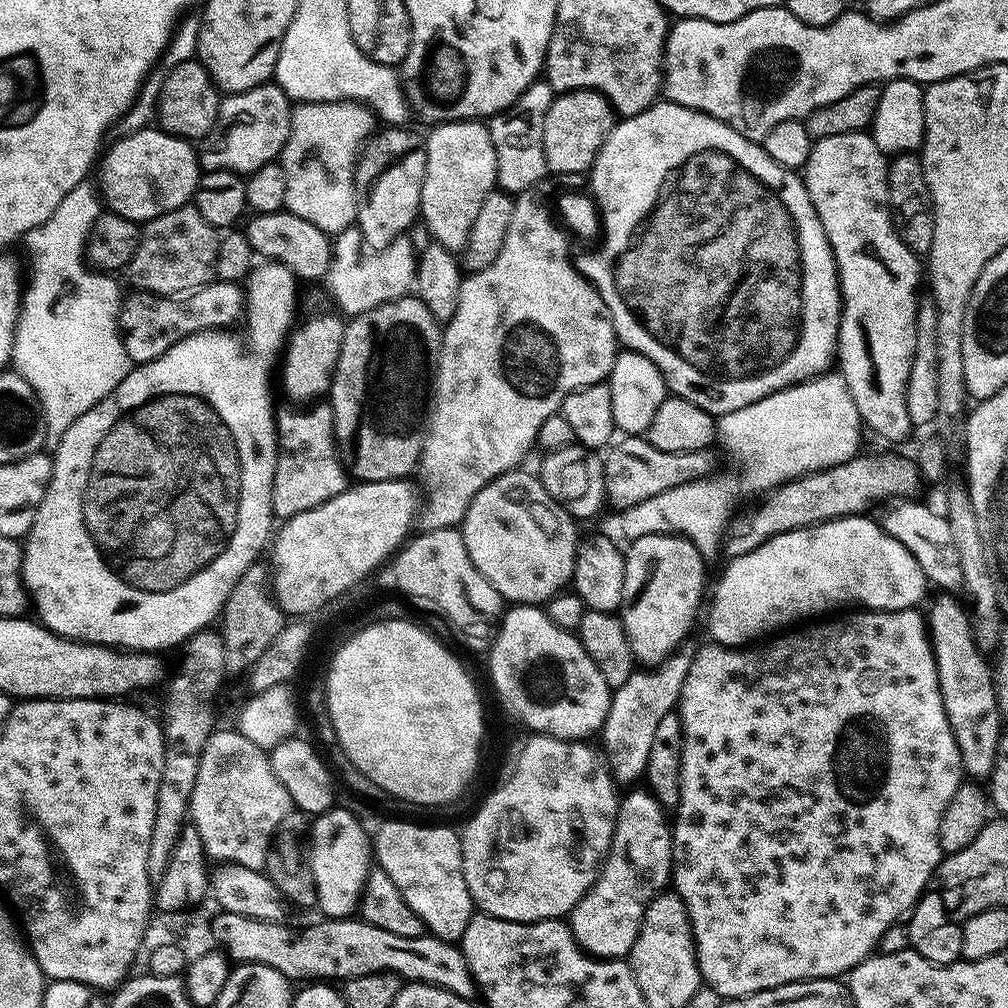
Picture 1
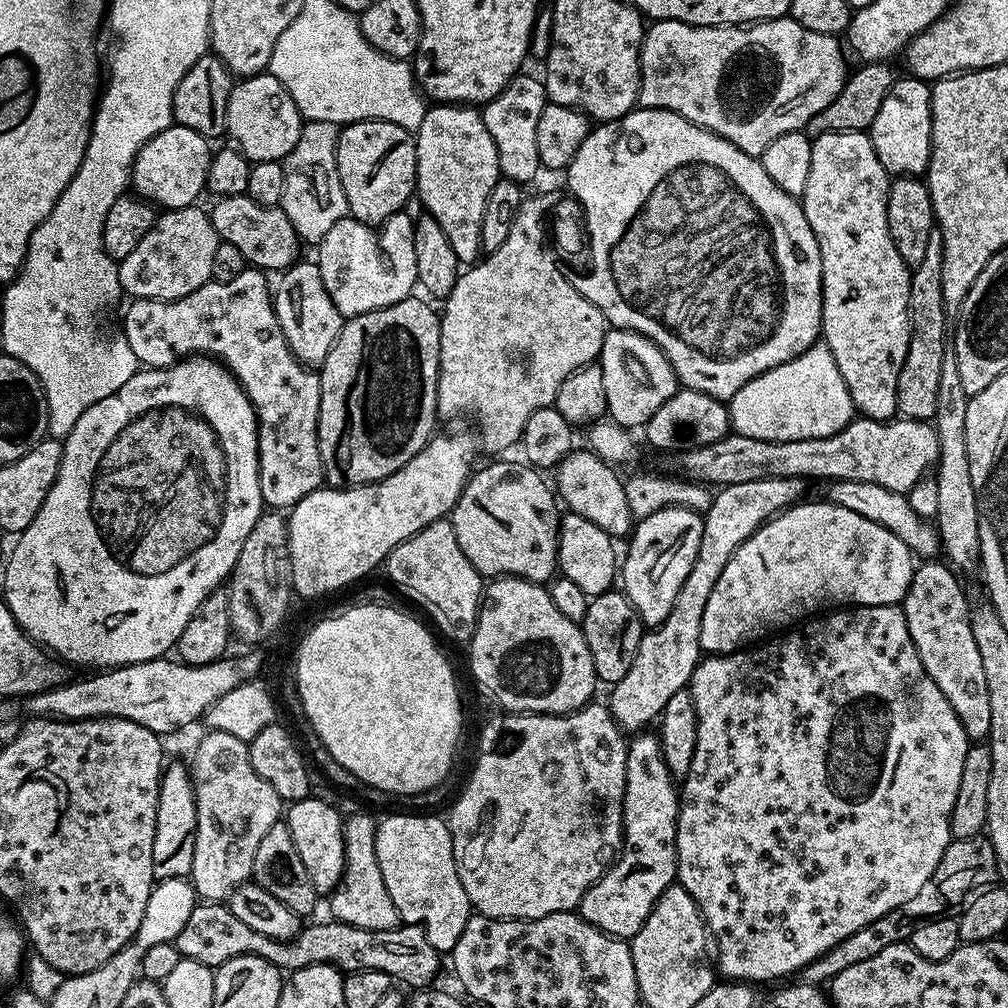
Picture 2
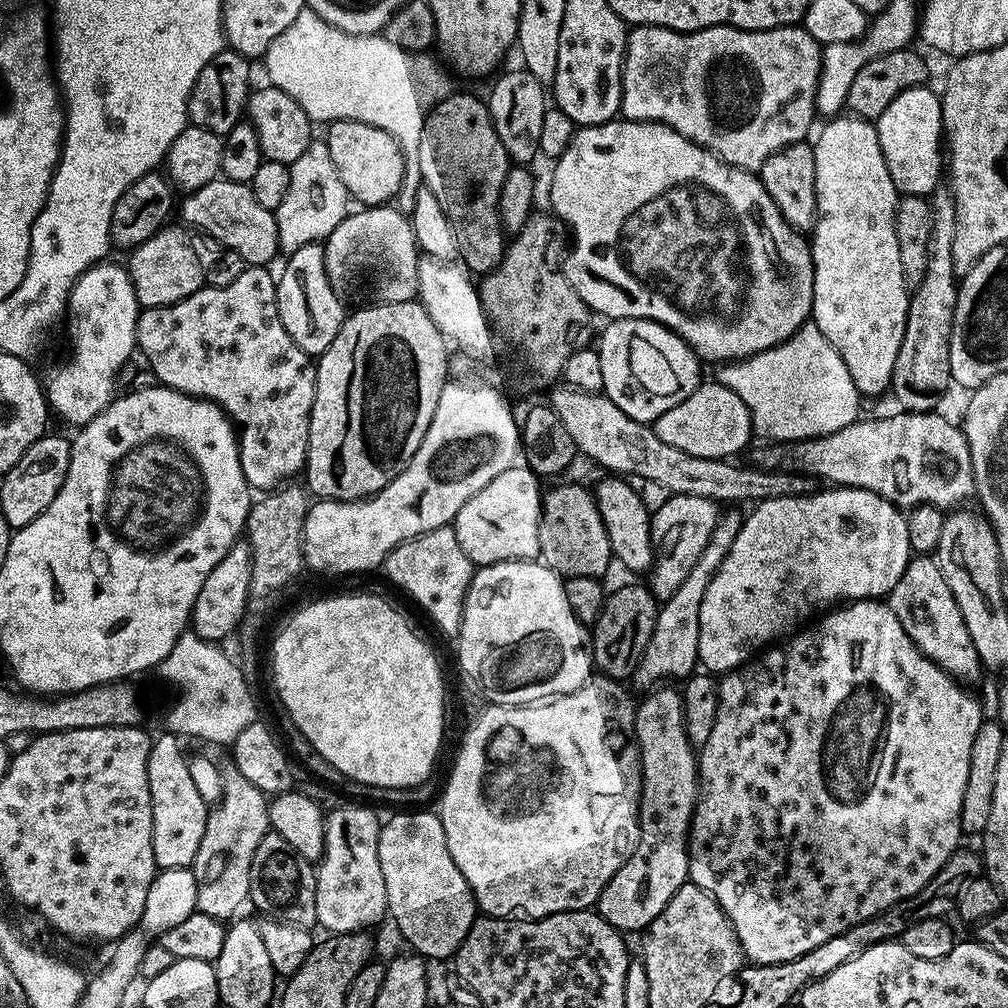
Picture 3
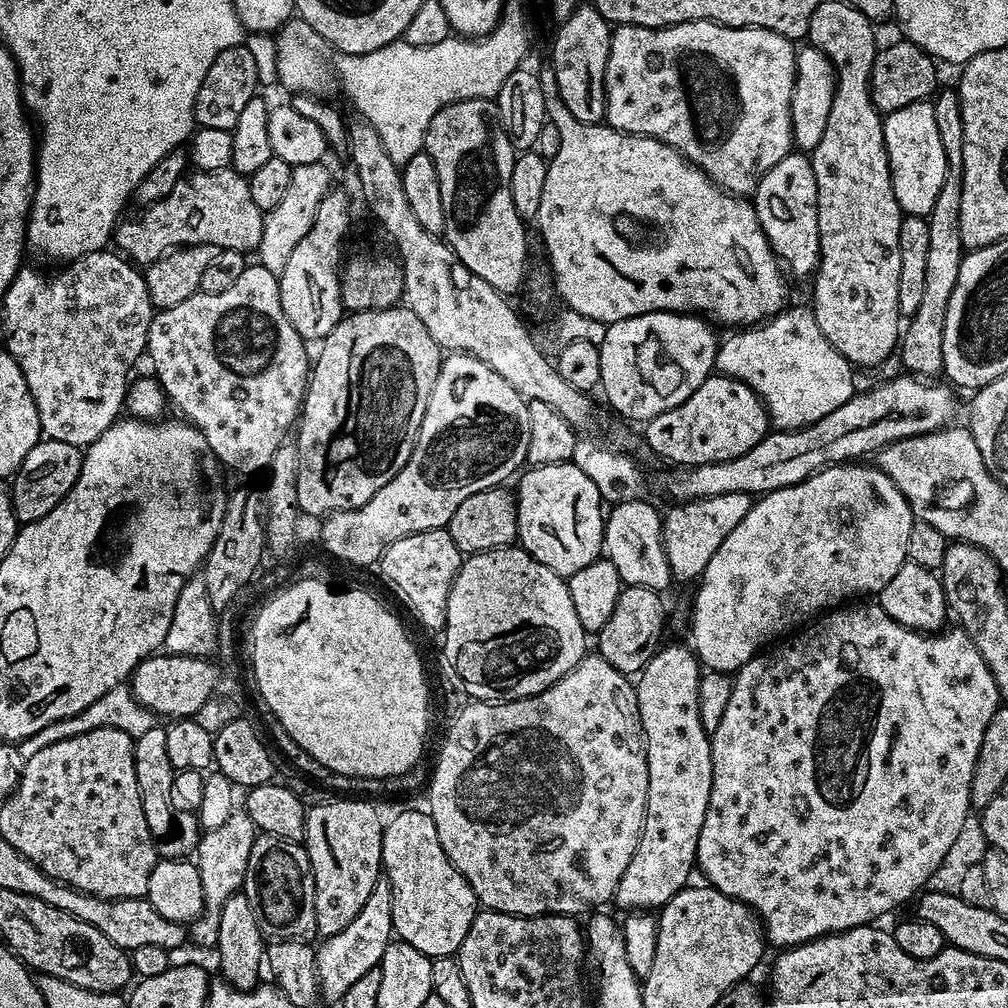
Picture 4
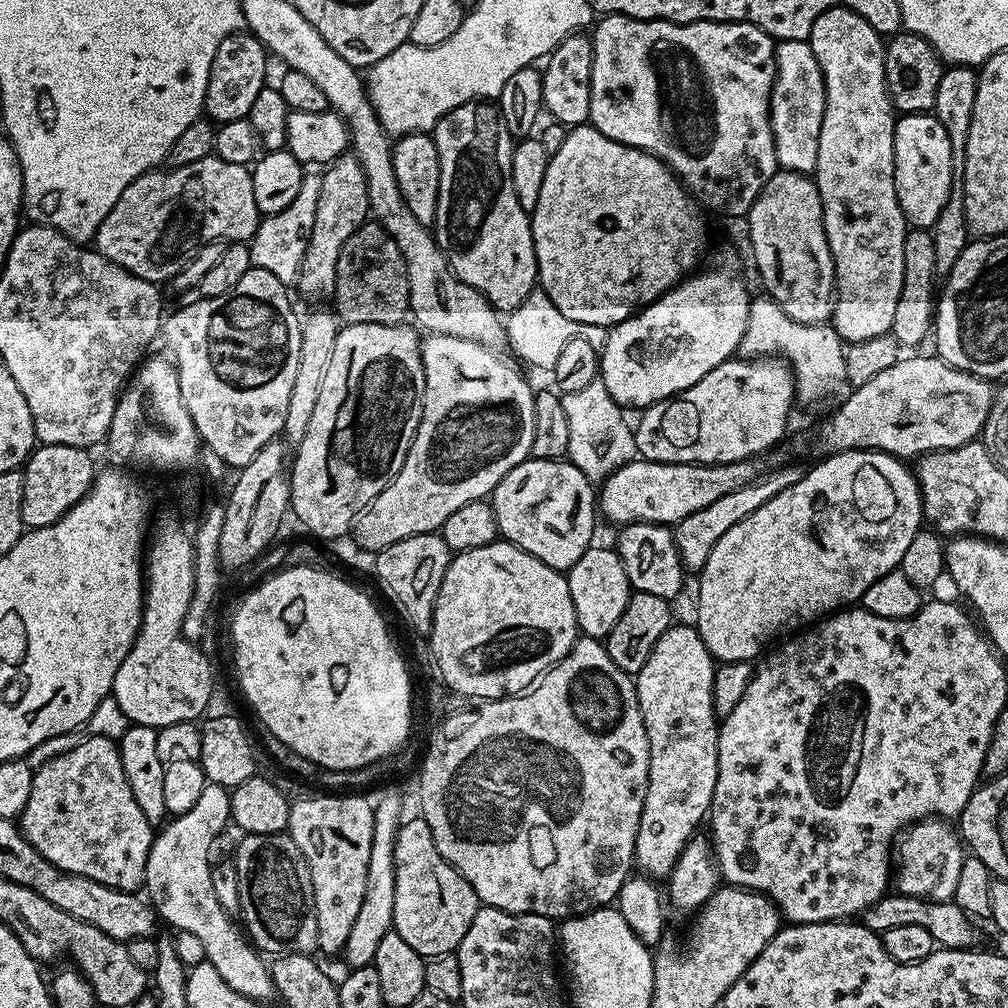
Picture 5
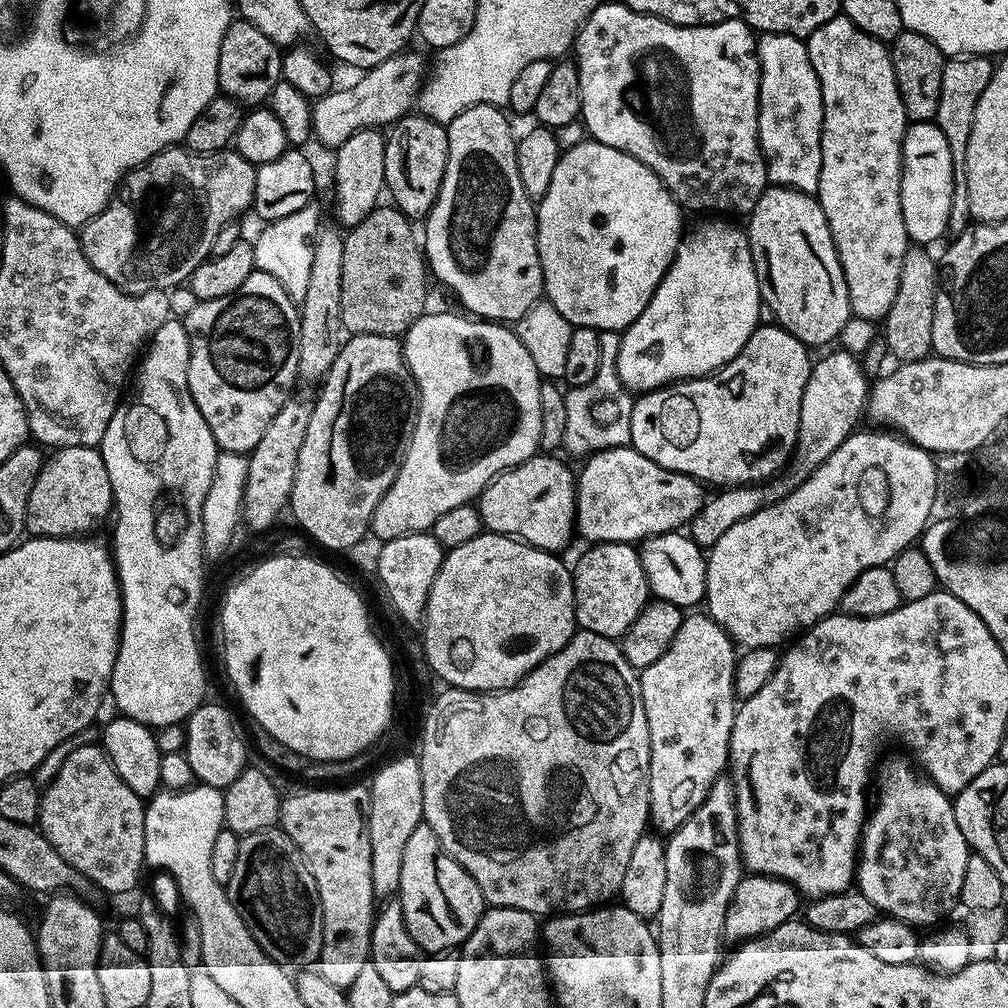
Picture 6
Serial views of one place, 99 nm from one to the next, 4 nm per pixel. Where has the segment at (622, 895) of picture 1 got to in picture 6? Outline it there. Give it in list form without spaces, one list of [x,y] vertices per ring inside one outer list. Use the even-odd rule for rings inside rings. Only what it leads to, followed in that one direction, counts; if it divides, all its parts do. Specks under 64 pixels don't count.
[[[696,610],[685,615],[666,654],[662,654],[658,662],[650,662],[650,666],[639,673],[642,706],[646,710],[646,722],[650,730],[648,819],[657,833],[677,832],[682,822],[686,822],[686,818],[690,818],[690,814],[702,806],[706,794],[710,794],[710,786],[714,786],[714,782],[721,779],[729,767],[728,747],[738,707],[734,690],[737,659],[737,645],[733,644],[726,630],[722,630],[722,626],[718,626],[718,622],[714,622],[707,611]]]

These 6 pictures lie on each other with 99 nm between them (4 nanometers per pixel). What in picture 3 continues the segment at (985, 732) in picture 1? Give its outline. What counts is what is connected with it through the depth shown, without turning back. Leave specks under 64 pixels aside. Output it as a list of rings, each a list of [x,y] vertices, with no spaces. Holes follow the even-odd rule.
[[[913,555],[902,578],[898,578],[898,586],[894,586],[894,590],[888,593],[886,603],[894,610],[902,630],[906,630],[906,634],[914,642],[914,646],[918,646],[922,655],[930,658],[961,685],[972,686],[980,672],[982,673],[978,650],[974,650],[974,642],[970,642],[970,630],[966,630],[966,622],[962,622],[962,610],[958,610],[958,602],[954,602],[954,594],[950,594],[950,586],[946,586],[946,578],[942,578],[942,570],[931,555]]]

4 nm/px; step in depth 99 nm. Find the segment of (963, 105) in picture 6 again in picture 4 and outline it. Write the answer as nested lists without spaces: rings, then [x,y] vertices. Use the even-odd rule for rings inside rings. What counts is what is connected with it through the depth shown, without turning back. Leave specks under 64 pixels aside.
[[[956,90],[937,91],[932,105],[938,135],[942,137],[942,146],[946,150],[946,178],[942,178],[942,190],[938,190],[934,210],[930,210],[926,218],[930,226],[930,247],[926,257],[925,290],[918,310],[914,310],[914,314],[907,317],[903,325],[898,345],[898,357],[900,356],[901,362],[904,363],[903,371],[917,378],[936,378],[944,371],[942,334],[946,334],[946,306],[950,306],[950,294],[954,294],[954,282],[958,282],[958,270],[966,255],[960,229],[962,182],[964,181],[964,159],[962,158],[964,131],[962,130],[960,93]]]

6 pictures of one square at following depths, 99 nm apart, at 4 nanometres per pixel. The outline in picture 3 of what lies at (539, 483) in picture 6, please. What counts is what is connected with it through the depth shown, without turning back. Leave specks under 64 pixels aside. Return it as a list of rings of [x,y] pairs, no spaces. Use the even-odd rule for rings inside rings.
[[[560,484],[543,493],[540,506],[539,559],[557,576],[595,576],[604,578],[614,559],[606,526],[596,506],[596,497],[580,484]]]

